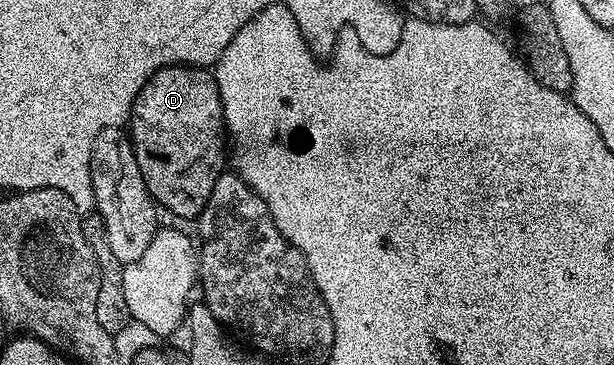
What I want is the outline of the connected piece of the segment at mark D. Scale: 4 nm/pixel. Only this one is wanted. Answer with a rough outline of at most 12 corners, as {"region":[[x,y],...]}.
{"region":[[163,66],[130,137],[157,207],[199,219],[225,169],[224,105]]}

